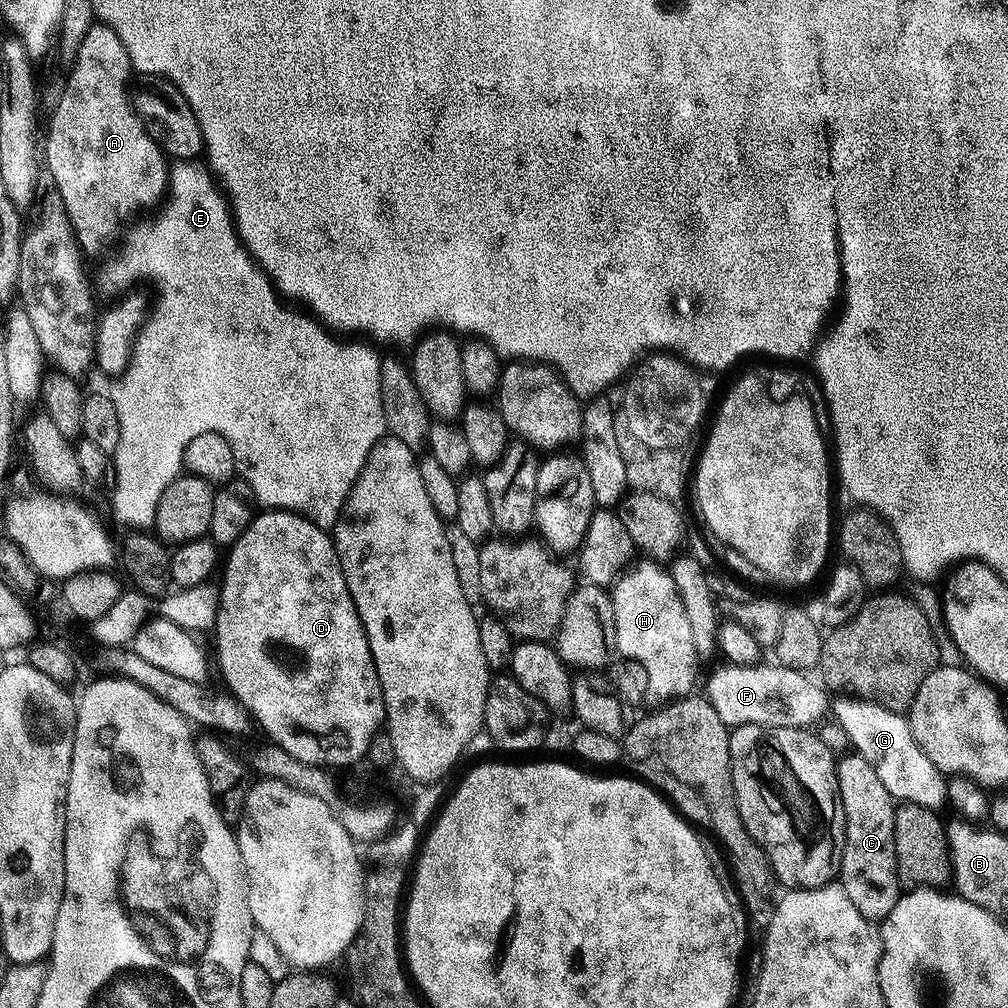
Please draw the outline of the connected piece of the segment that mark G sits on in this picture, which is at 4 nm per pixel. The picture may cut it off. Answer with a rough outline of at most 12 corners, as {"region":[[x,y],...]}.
{"region":[[836,698],[830,716],[893,800],[933,810],[945,773],[907,715]]}

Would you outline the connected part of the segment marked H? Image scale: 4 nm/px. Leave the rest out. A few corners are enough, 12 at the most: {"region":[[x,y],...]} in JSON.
{"region":[[633,563],[610,588],[615,651],[648,695],[679,700],[698,657],[667,567]]}

